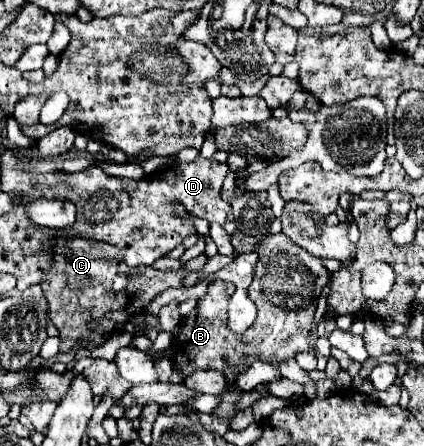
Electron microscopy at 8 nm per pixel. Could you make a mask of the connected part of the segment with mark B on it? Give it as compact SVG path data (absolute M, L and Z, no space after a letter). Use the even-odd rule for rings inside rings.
M282 233L264 237L264 241L258 247L258 255L260 255L260 259L258 259L258 265L260 265L258 279L254 279L252 287L250 287L250 299L258 307L258 317L256 317L254 325L248 327L242 335L236 335L226 327L228 325L228 321L226 321L226 309L228 307L226 305L228 305L228 299L234 293L234 285L226 283L226 281L212 281L210 287L208 287L206 297L202 297L198 301L198 307L182 321L180 333L172 341L172 343L176 343L176 347L174 347L174 367L184 367L184 375L188 375L188 371L192 371L192 369L220 369L220 371L224 371L226 381L234 391L220 395L222 405L214 413L218 417L226 417L226 419L232 419L236 415L234 413L234 403L242 397L242 391L234 385L236 373L230 369L230 365L240 365L240 357L246 357L248 361L254 361L260 355L264 361L286 361L286 359L294 359L296 351L310 351L312 345L308 343L308 331L310 331L310 325L312 325L312 319L314 319L316 299L318 299L322 287L328 283L328 271L324 269L320 259L310 257L310 253L306 253L304 249L298 249L296 243L286 239L286 235L282 235Z

